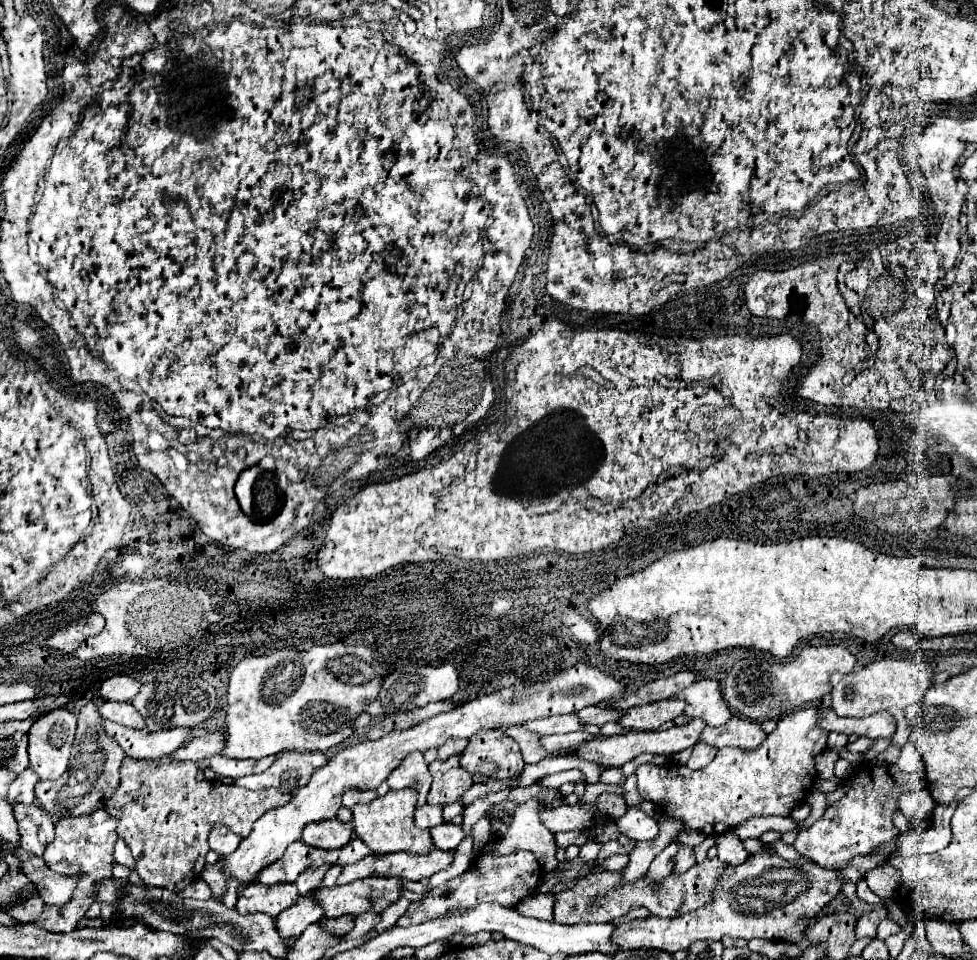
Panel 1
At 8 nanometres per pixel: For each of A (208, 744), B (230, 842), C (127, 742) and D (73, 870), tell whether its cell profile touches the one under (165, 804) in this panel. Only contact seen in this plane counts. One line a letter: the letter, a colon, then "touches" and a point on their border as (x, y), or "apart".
A: touches (185, 760)
B: touches (227, 827)
C: touches (147, 758)
D: touches (117, 821)

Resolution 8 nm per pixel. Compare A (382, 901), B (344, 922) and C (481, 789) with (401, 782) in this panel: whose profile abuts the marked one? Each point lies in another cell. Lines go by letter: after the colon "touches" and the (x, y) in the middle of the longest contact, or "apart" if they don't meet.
A: apart
B: apart
C: apart

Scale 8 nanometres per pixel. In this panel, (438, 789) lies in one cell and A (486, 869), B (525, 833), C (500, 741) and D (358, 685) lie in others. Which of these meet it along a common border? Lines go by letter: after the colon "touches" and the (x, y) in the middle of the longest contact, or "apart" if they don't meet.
A: apart
B: apart
C: touches (465, 769)
D: apart

